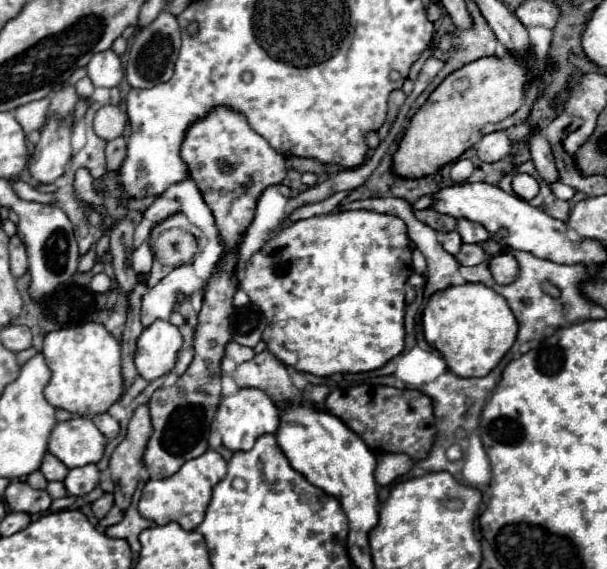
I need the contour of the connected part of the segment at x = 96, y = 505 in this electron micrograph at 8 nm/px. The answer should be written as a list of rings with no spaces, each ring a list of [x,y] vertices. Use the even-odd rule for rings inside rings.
[[[105,493],[103,497],[99,497],[97,501],[91,503],[91,509],[93,509],[93,513],[95,513],[97,519],[103,519],[109,513],[111,505],[113,505],[113,495],[111,493]]]

